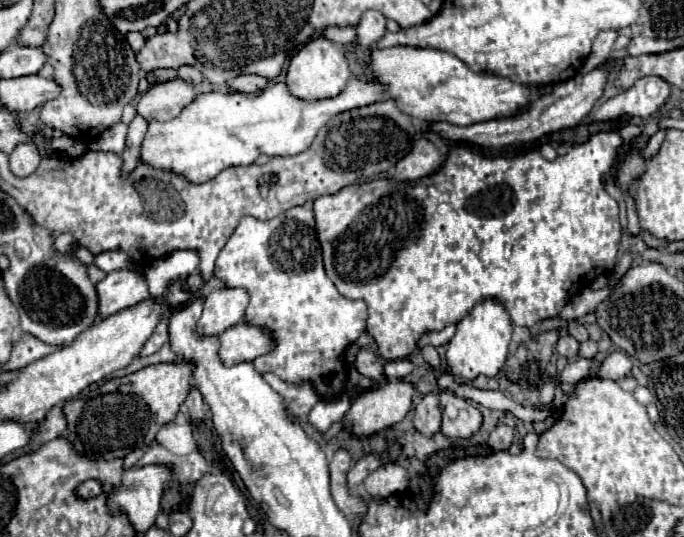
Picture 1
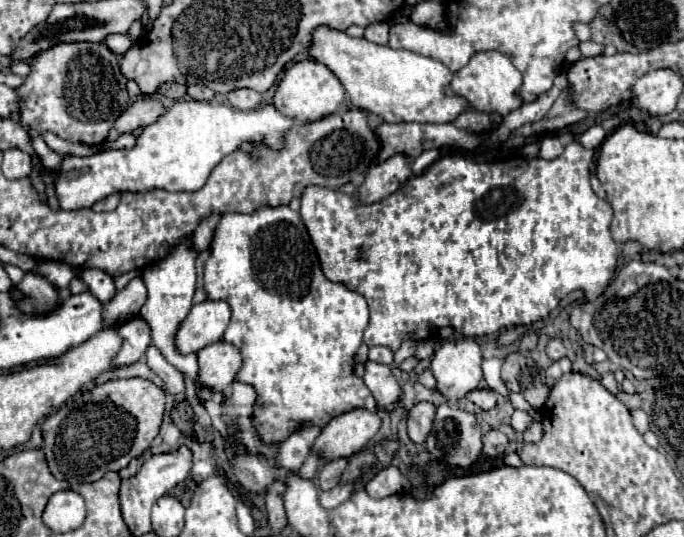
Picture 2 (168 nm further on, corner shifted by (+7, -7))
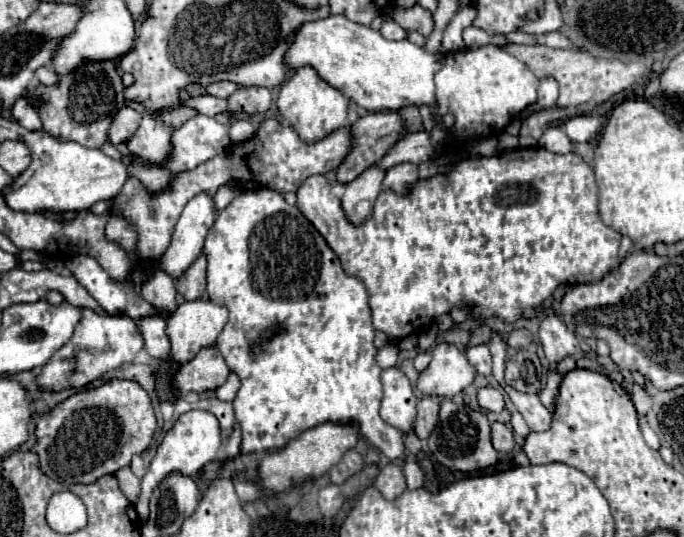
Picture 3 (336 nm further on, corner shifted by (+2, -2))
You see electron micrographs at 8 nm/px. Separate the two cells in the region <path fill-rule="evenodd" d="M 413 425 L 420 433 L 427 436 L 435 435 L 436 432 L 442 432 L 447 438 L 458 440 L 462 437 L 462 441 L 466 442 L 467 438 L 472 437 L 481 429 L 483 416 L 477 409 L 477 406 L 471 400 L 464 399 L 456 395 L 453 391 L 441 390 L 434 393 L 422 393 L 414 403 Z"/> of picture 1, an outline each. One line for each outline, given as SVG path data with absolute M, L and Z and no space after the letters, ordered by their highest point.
M438 389L440 409L442 409L441 429L447 438L458 440L457 437L462 437L462 441L466 442L467 438L472 437L481 429L483 423L483 416L477 409L477 406L471 400L464 399L456 395L453 391Z
M422 393L414 403L413 425L420 433L427 436L440 432L442 422L442 409L439 404L439 394Z

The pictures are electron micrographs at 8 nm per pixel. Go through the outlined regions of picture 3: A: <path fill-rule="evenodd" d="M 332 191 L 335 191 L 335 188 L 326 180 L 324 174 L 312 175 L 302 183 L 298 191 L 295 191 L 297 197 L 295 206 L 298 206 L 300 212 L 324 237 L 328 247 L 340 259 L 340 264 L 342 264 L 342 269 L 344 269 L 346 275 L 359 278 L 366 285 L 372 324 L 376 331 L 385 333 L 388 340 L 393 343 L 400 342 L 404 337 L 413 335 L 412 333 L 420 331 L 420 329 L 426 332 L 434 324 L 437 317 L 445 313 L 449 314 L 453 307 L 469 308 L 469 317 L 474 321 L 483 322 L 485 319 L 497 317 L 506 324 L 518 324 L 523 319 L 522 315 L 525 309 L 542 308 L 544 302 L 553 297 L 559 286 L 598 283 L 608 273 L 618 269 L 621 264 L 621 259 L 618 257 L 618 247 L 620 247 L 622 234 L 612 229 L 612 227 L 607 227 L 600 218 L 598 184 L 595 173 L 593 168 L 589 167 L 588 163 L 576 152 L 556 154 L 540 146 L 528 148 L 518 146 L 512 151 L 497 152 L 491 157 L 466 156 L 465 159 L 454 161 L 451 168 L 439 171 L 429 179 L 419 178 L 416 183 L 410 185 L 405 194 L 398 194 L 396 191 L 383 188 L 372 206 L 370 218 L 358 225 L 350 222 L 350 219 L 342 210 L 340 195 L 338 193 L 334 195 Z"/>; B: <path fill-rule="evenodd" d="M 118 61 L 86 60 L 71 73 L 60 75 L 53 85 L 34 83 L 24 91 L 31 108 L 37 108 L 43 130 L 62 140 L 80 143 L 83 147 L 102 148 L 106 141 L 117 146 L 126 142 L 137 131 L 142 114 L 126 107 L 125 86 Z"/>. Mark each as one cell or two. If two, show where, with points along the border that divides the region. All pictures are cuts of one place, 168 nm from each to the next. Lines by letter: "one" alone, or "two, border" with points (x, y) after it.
A: one
B: two, border (125, 106), (113, 117), (107, 130), (108, 140)

